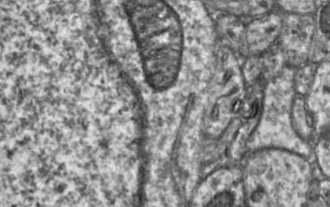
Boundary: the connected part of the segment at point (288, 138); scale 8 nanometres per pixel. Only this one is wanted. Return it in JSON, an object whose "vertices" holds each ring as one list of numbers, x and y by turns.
{"vertices":[[285,65,278,76,265,82,262,114,256,128,247,140,247,153,263,148,279,148,299,154,310,161,310,156,314,152,313,144,301,138,292,126,291,110,297,96,294,85,296,69,296,67]]}

